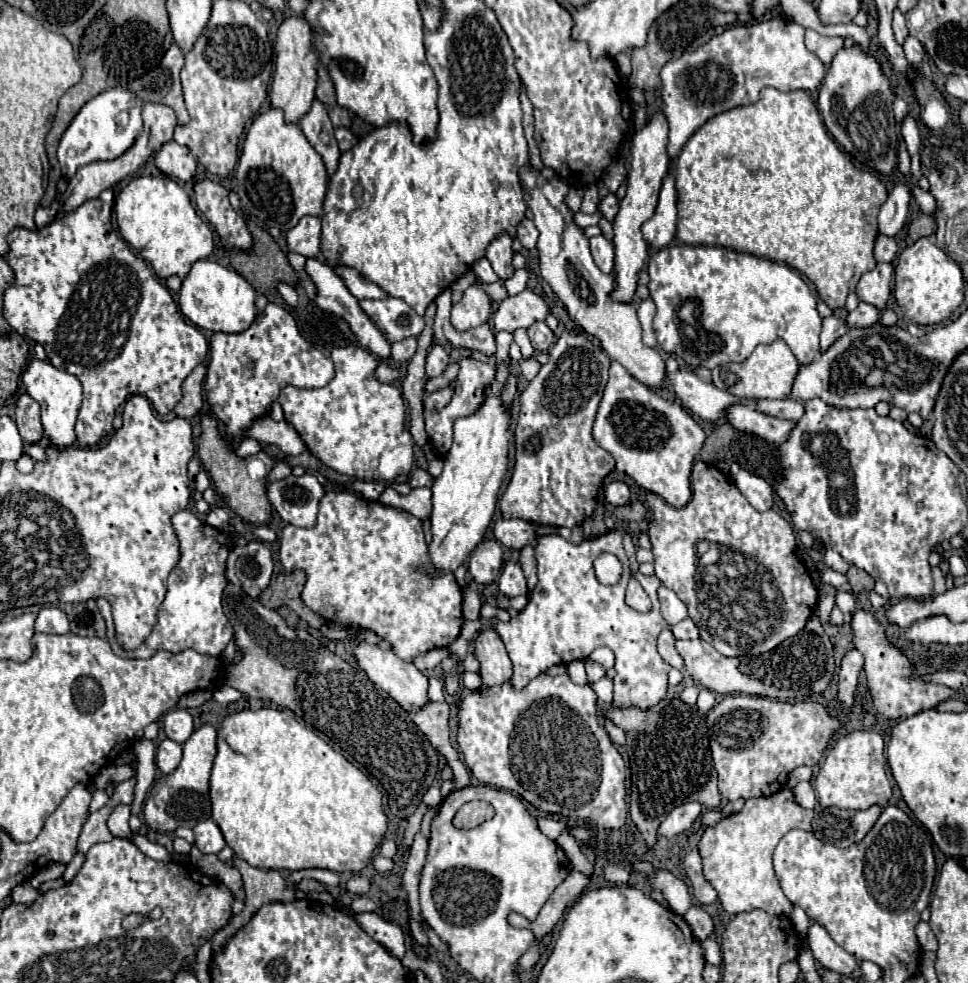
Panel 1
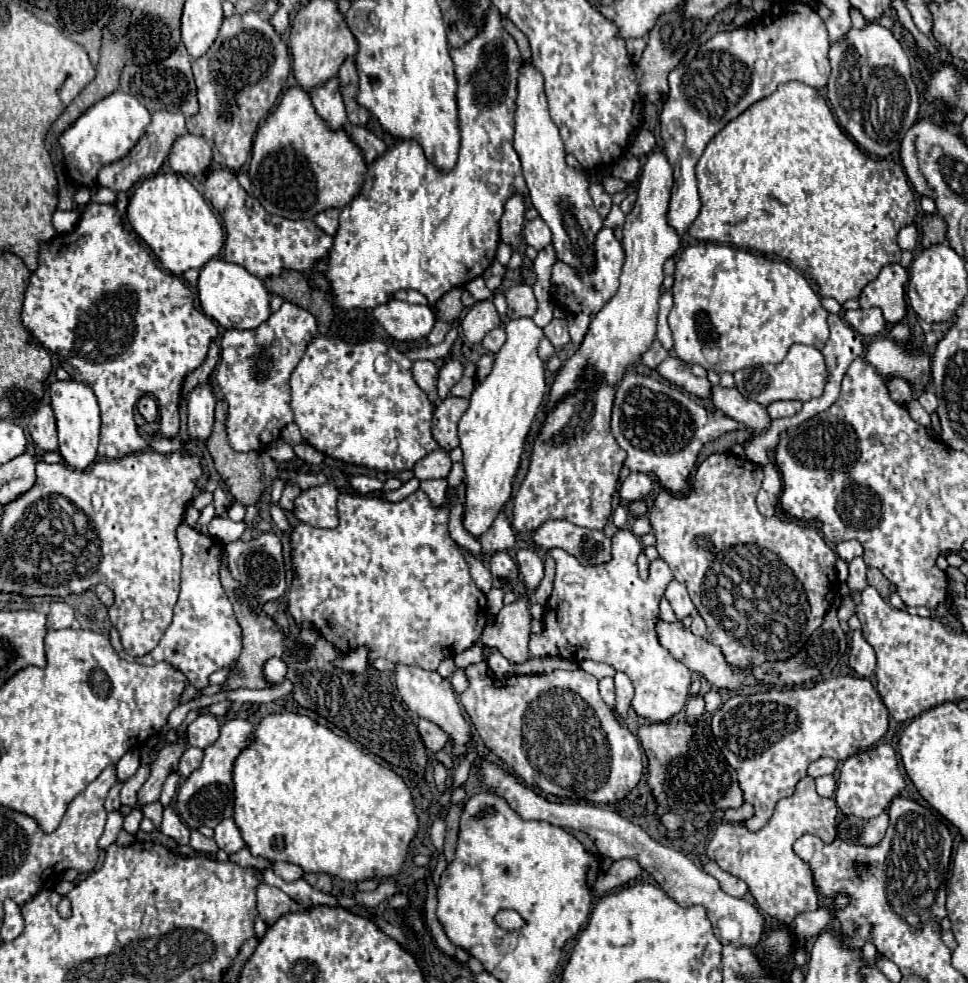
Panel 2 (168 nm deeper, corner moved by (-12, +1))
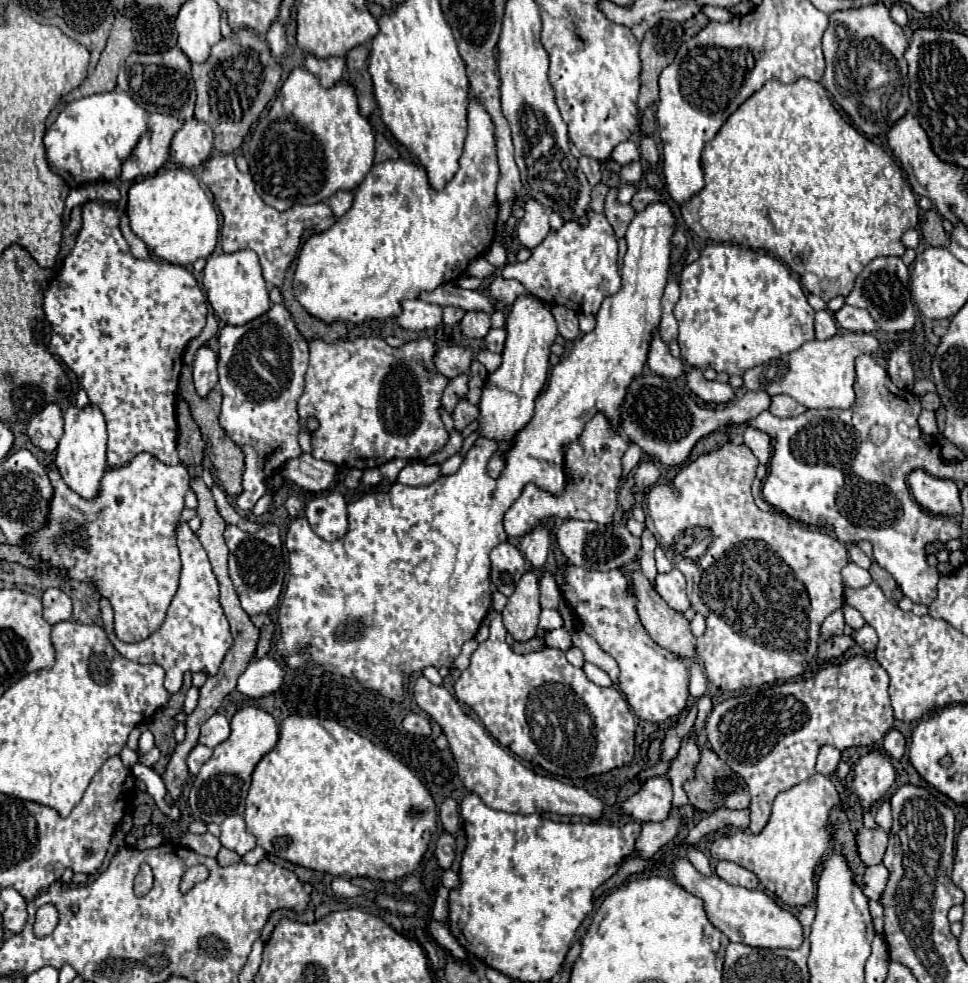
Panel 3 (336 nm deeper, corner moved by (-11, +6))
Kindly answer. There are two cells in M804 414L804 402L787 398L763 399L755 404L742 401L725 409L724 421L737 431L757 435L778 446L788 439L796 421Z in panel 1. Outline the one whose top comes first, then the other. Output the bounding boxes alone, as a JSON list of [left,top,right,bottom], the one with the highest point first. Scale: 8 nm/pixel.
[[755,398,804,424],[724,401,794,446]]

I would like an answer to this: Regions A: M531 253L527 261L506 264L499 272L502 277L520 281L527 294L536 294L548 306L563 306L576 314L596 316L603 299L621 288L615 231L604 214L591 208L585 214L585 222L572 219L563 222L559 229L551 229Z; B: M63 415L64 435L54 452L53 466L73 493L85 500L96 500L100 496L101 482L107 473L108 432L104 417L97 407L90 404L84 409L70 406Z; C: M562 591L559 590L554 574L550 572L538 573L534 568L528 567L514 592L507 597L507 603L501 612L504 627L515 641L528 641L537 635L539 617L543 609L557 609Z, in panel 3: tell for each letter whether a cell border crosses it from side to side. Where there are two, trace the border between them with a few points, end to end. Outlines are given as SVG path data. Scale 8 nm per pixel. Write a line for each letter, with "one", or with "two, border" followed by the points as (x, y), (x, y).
A: one
B: one
C: two, border (540, 573), (538, 578), (538, 602), (542, 609)

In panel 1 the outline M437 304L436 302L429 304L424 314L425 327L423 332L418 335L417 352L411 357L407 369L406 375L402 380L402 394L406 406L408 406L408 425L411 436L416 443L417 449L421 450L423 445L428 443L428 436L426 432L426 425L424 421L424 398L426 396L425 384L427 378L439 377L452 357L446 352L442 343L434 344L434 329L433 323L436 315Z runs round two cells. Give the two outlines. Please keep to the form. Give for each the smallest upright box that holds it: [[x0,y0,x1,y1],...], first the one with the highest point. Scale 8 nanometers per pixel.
[[402,302,436,449],[426,343,451,377]]

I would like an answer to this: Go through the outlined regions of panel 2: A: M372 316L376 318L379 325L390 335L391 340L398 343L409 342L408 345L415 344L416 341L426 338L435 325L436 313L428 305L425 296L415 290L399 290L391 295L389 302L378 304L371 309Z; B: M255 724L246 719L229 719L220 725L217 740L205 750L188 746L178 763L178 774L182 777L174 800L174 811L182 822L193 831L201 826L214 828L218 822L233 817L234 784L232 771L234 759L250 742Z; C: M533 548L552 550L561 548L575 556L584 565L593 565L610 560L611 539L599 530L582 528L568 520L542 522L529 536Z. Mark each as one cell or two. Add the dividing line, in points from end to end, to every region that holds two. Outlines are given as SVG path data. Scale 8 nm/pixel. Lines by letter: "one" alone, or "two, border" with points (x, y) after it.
A: two, border (391, 298), (409, 301), (427, 305)
B: two, border (204, 751), (200, 763), (182, 780)
C: one

